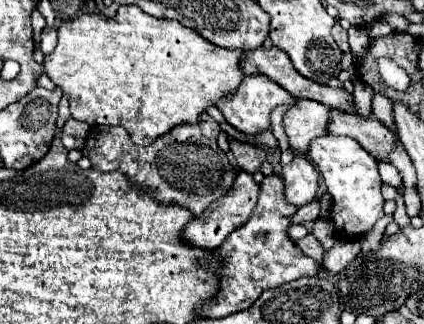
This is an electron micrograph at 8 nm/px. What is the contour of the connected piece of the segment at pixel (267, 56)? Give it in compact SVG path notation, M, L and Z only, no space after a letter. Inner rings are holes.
M259 47L259 49L253 49L253 51L247 51L247 53L243 53L243 57L241 57L241 61L239 61L239 65L241 65L241 71L245 73L245 75L267 75L269 79L273 79L275 83L279 83L285 91L289 91L293 97L297 97L297 99L311 99L311 101L319 101L319 103L323 103L323 105L327 105L327 107L331 107L331 109L343 109L343 111L353 111L353 103L349 101L349 93L345 91L345 89L331 89L331 87L327 87L327 85L319 85L319 83L315 83L315 81L309 81L309 79L305 79L303 75L299 75L297 71L295 71L295 67L291 65L291 59L287 57L287 53L283 53L281 49L277 49L277 47L271 47L271 49L265 49L265 47Z

